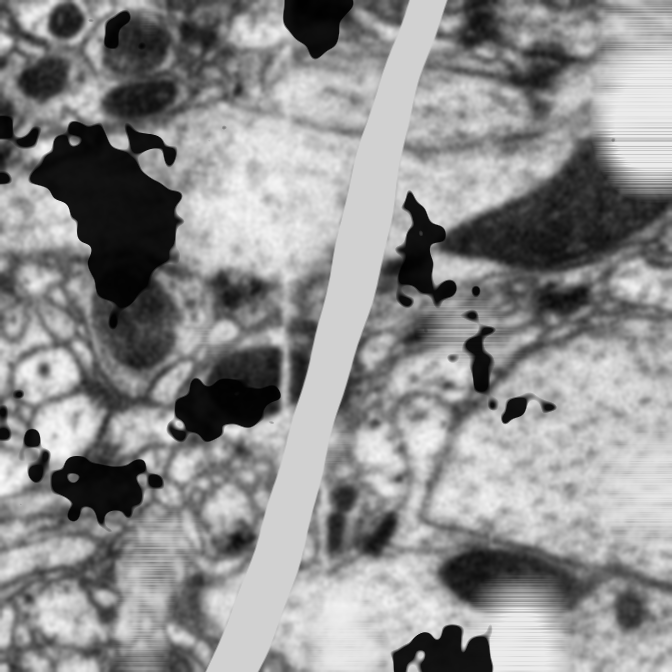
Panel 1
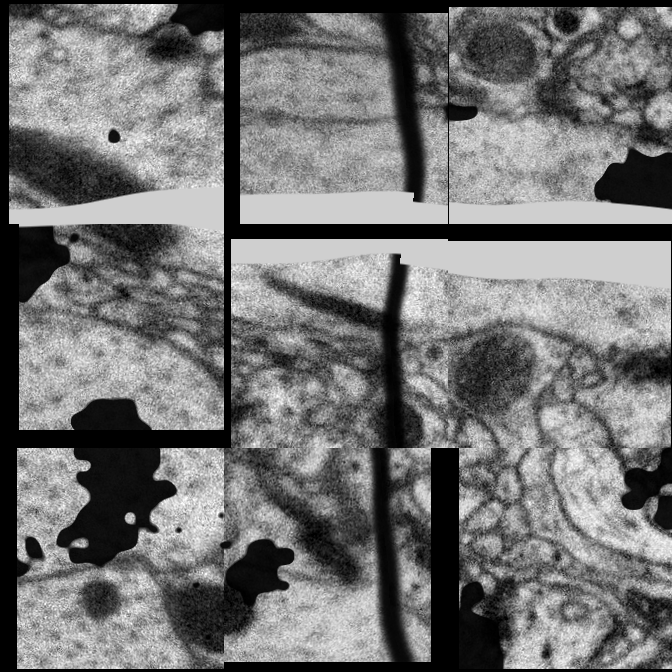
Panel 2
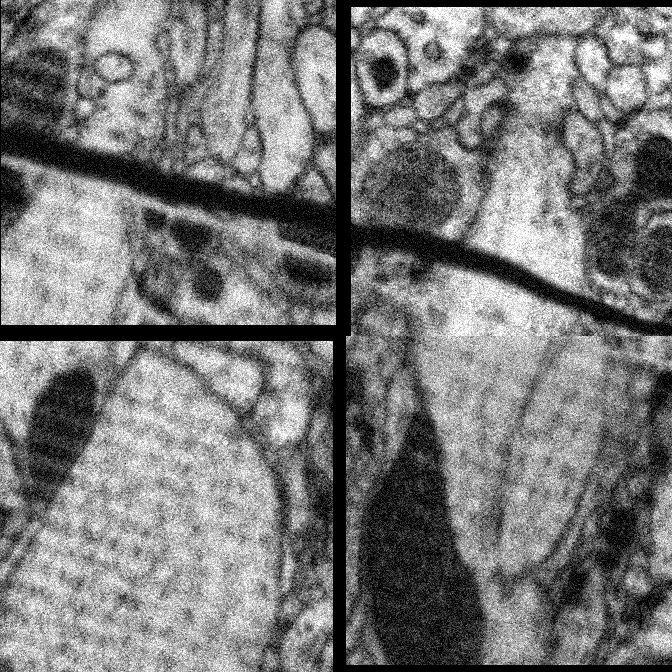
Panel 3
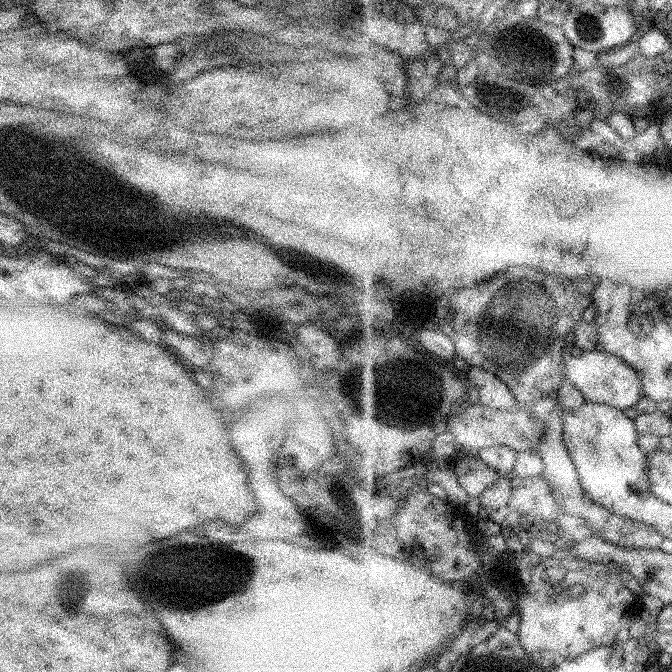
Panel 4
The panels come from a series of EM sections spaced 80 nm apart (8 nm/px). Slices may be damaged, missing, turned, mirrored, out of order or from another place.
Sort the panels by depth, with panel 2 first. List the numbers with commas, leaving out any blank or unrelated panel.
2, 4, 1, 3

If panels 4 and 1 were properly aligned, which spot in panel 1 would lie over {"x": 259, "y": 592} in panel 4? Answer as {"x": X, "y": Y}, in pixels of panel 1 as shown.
{"x": 427, "y": 597}

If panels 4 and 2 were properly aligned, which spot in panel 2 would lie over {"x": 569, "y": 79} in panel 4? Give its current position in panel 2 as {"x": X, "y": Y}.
{"x": 546, "y": 70}

